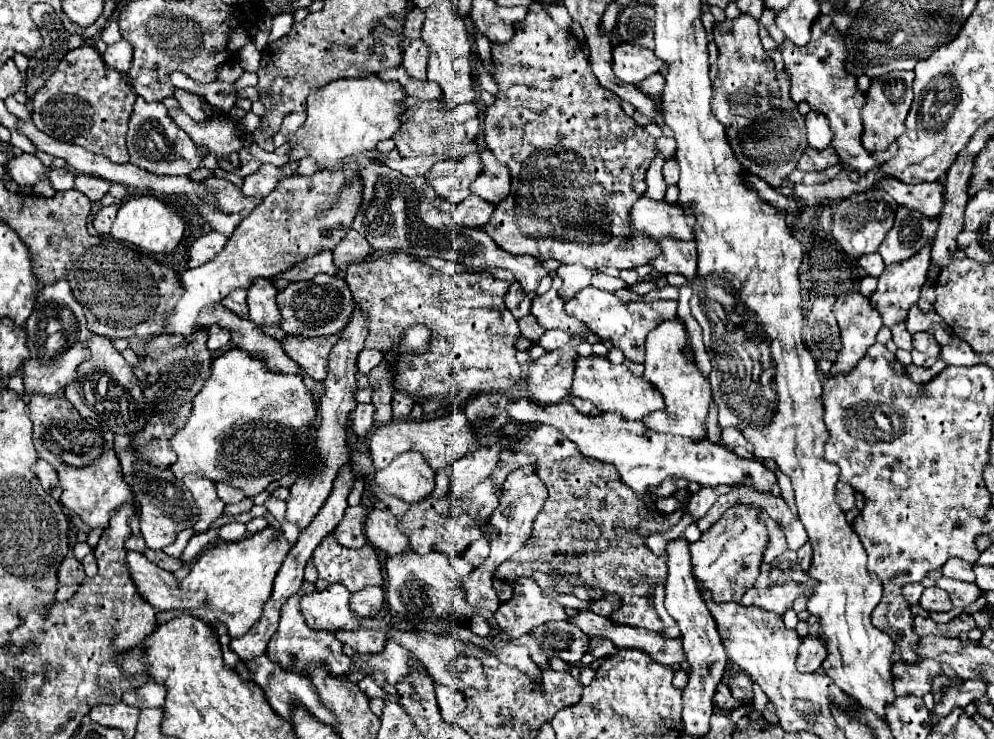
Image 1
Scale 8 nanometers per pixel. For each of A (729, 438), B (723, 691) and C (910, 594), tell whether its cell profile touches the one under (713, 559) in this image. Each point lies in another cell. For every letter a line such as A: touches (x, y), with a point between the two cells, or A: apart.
A: apart
B: apart
C: apart

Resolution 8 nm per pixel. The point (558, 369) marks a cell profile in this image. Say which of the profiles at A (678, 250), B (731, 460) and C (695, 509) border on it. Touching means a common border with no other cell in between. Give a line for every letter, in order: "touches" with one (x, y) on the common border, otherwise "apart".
A: apart
B: touches (546, 403)
C: apart

